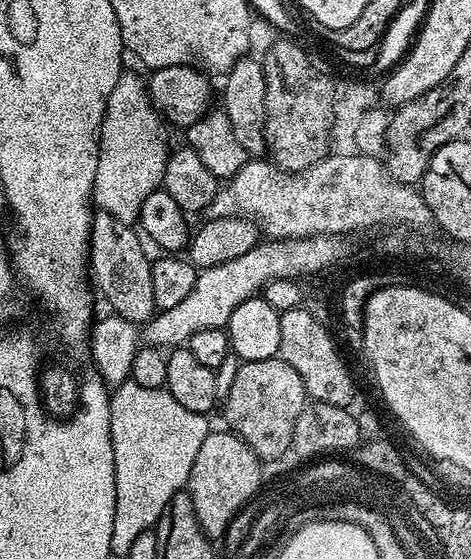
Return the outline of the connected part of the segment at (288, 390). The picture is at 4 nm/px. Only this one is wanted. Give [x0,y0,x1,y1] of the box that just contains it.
[223,356,306,460]

